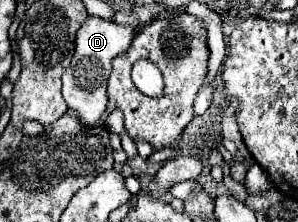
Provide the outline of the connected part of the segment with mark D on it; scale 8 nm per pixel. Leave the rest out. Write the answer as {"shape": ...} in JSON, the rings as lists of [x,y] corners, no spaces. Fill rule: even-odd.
{"shape":[[[90,16],[82,24],[82,28],[76,32],[76,50],[74,50],[70,66],[62,74],[62,96],[68,108],[76,112],[76,116],[86,126],[94,126],[100,120],[102,112],[106,110],[106,102],[108,102],[106,82],[110,78],[112,60],[130,48],[130,42],[134,40],[134,36],[136,36],[134,26],[114,24],[98,16]]]}

